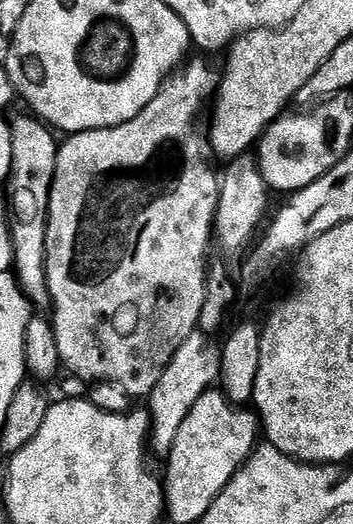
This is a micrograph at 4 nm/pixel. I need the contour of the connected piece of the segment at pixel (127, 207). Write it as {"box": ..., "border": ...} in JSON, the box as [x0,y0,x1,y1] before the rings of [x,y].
{"box":[45,73,220,398],"border":[[[185,73],[174,75],[161,86],[161,89],[131,119],[110,129],[88,129],[86,133],[74,133],[60,142],[53,182],[49,188],[49,209],[45,218],[45,274],[49,284],[51,320],[55,331],[55,343],[59,345],[59,359],[62,366],[70,369],[81,381],[118,385],[129,393],[130,398],[148,398],[157,386],[163,371],[171,363],[175,351],[198,328],[200,312],[206,293],[207,262],[209,241],[214,240],[214,217],[217,201],[220,199],[218,170],[213,170],[214,151],[209,143],[206,122],[201,122],[201,112],[206,112],[207,102],[215,93],[215,77],[209,73]]]}

